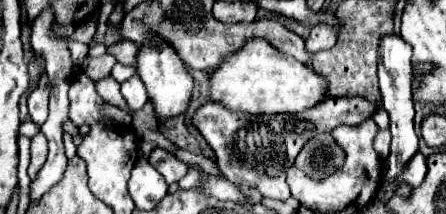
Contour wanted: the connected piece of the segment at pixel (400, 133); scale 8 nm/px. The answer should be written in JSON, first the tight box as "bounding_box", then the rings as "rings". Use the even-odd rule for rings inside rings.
{"bounding_box":[378,32,418,182],"rings":[[[392,32],[380,40],[378,46],[378,78],[382,92],[382,106],[390,114],[390,132],[392,132],[392,150],[384,164],[384,182],[392,182],[396,174],[402,172],[404,164],[418,152],[418,136],[414,132],[414,100],[412,100],[412,48],[408,42]]]}

